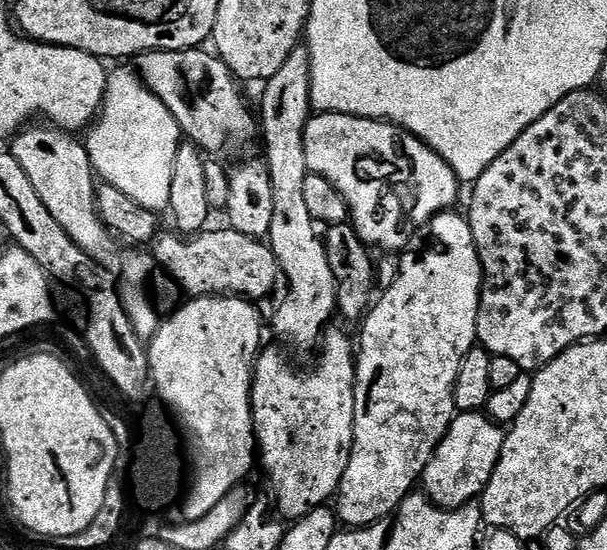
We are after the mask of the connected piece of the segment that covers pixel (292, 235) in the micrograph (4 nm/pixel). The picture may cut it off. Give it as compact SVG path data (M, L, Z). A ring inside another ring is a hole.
M307 46L295 47L290 57L286 57L286 65L282 65L282 69L278 69L278 73L274 73L274 77L270 77L263 87L264 96L260 99L260 111L258 107L258 127L262 132L262 151L264 147L262 159L268 168L270 189L274 193L274 218L270 220L266 242L272 248L278 275L282 280L282 285L277 286L274 291L276 304L272 307L272 331L286 346L293 347L296 351L308 351L321 342L320 329L328 313L333 312L334 278L327 264L325 240L320 231L316 232L317 224L312 220L309 208L305 204L305 194L302 193L306 177L310 173L306 165L304 130L314 114L310 97L310 57Z

